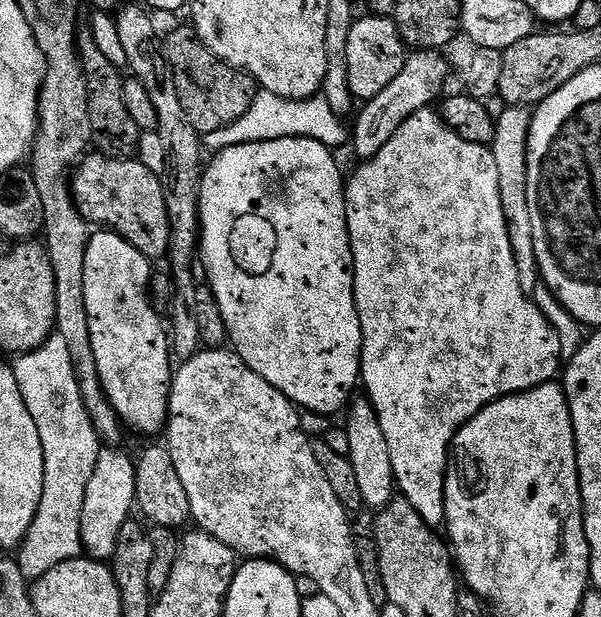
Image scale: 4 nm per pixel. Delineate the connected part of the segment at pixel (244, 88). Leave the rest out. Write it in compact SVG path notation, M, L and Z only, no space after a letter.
M191 27L176 28L168 37L165 35L162 51L172 72L178 98L182 98L182 110L186 110L186 118L194 122L201 134L222 130L230 126L230 122L238 122L238 118L250 110L258 91L254 77L239 72L225 60L219 60Z

